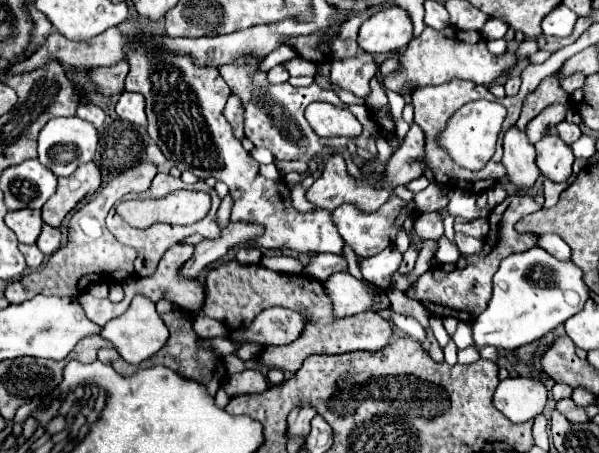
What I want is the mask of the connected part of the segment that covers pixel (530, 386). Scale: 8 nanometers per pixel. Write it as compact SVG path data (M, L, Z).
M506 378L498 384L494 406L510 422L526 422L542 414L546 404L546 384L542 378Z

